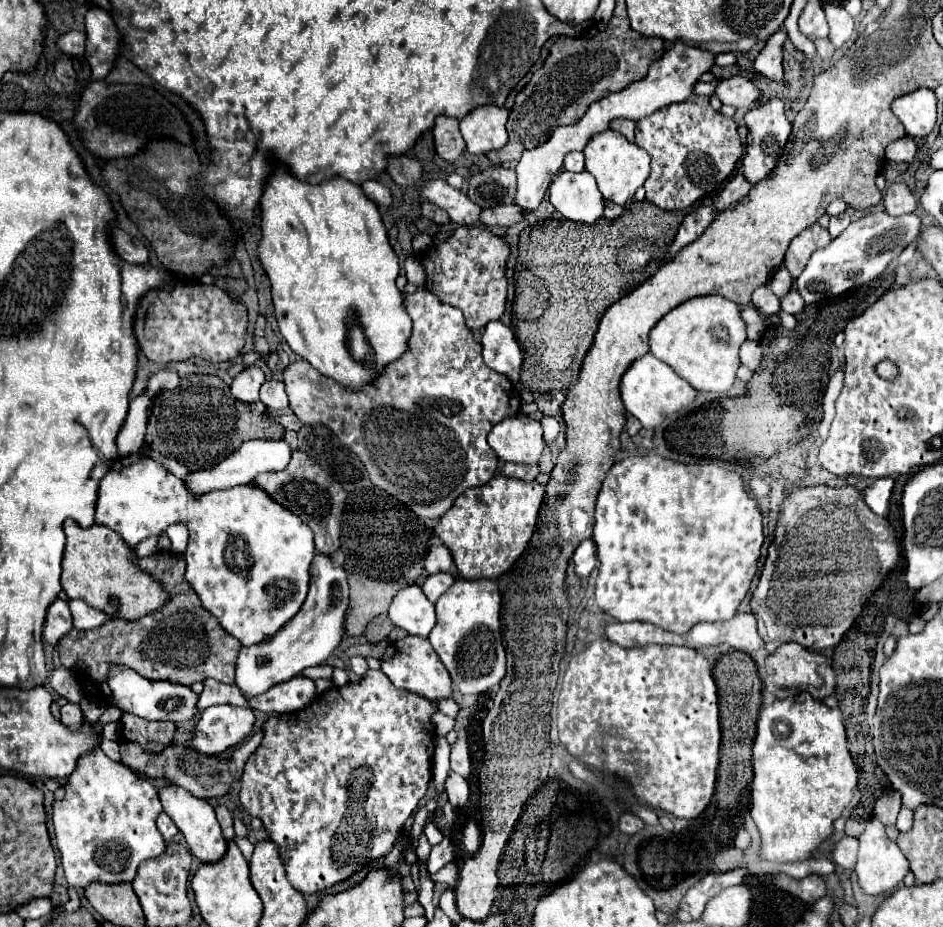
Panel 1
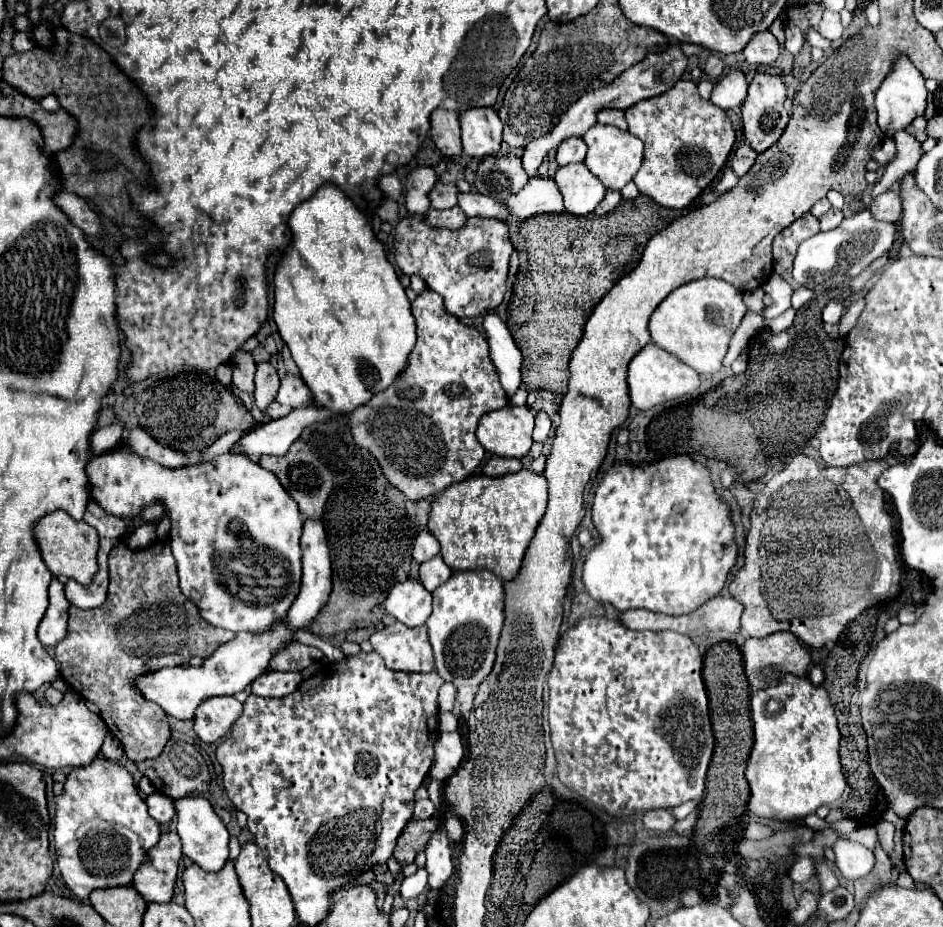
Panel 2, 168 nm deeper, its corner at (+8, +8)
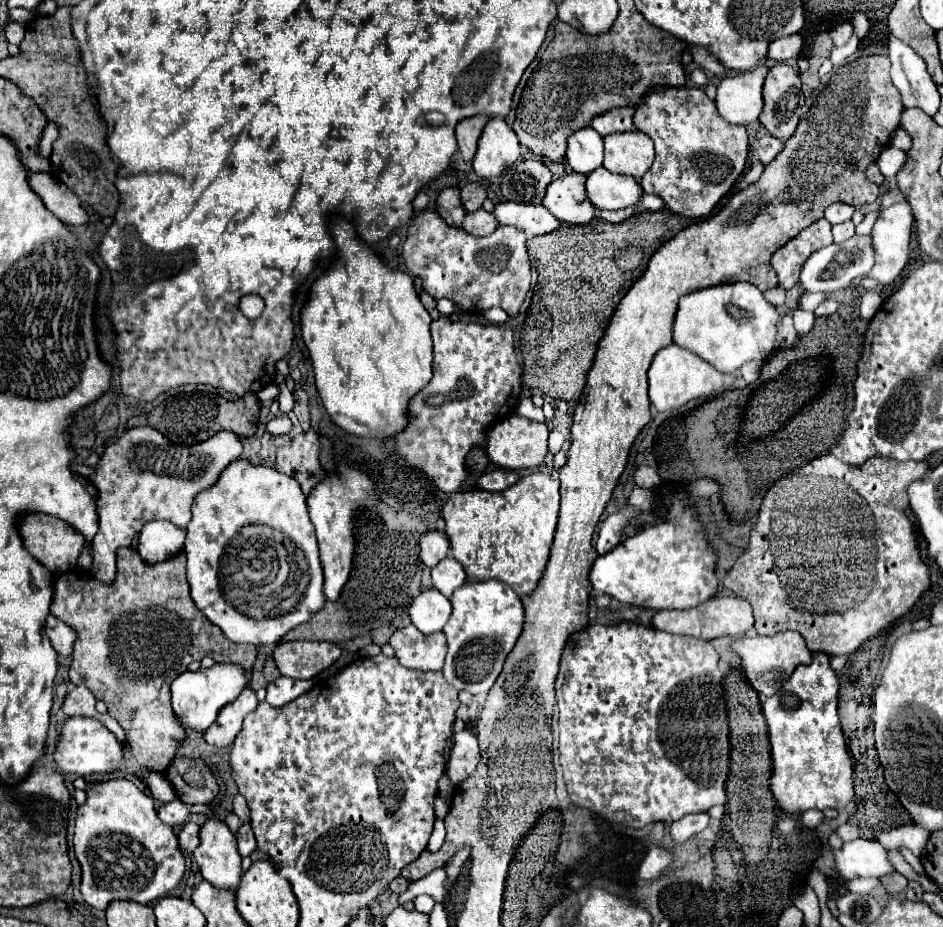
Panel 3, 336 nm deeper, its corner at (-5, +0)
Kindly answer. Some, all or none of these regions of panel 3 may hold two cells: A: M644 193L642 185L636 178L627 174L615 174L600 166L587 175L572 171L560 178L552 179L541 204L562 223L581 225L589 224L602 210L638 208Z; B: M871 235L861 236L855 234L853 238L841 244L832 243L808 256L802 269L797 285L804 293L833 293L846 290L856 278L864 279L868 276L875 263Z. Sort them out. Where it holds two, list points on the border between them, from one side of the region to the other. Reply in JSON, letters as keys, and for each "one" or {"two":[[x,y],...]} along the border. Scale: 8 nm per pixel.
{"A":{"two":[[587,175],[584,188],[585,194],[599,210]]},"B":"one"}

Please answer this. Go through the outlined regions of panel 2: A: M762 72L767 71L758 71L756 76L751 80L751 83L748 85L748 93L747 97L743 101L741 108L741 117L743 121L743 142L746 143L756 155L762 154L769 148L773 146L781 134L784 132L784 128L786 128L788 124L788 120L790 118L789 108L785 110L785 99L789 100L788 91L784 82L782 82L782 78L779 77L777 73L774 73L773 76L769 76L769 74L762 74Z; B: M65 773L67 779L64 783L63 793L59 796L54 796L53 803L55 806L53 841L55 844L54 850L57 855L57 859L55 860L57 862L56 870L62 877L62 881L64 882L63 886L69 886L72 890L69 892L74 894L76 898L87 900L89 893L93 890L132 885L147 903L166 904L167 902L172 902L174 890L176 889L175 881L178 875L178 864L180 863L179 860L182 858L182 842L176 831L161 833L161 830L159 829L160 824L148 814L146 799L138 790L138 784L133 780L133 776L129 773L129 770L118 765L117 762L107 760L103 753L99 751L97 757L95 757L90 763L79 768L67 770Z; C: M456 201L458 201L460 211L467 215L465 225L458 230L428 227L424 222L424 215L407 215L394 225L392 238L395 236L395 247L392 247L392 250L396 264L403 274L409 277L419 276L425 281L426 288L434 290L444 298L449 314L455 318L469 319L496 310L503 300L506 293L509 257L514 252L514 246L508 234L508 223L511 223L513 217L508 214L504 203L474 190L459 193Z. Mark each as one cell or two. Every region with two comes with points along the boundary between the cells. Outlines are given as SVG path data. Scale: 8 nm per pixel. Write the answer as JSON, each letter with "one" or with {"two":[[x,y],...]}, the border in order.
{"A":"one","B":{"two":[[161,833],[158,840],[146,852],[145,859],[134,872],[131,879],[132,884]]},"C":{"two":[[467,217],[497,218],[507,223]]}}

